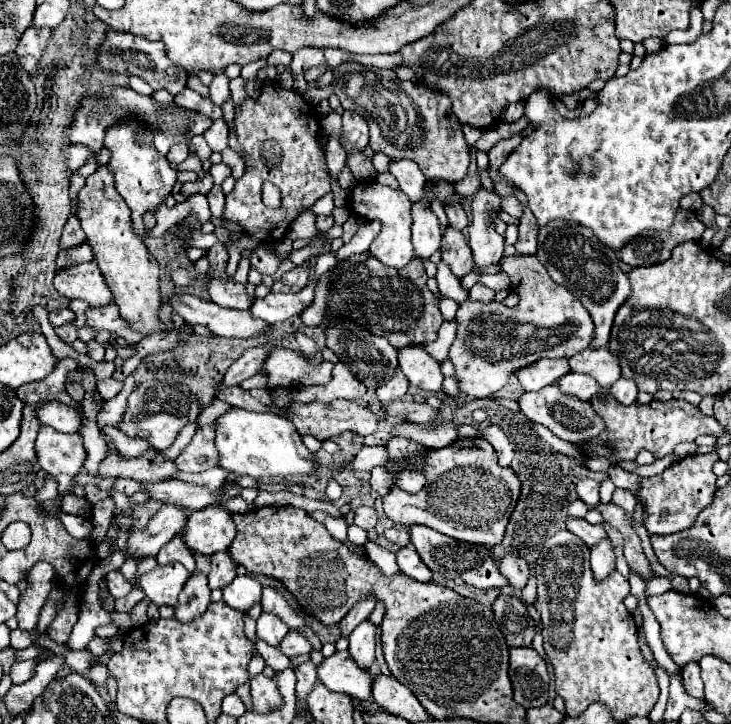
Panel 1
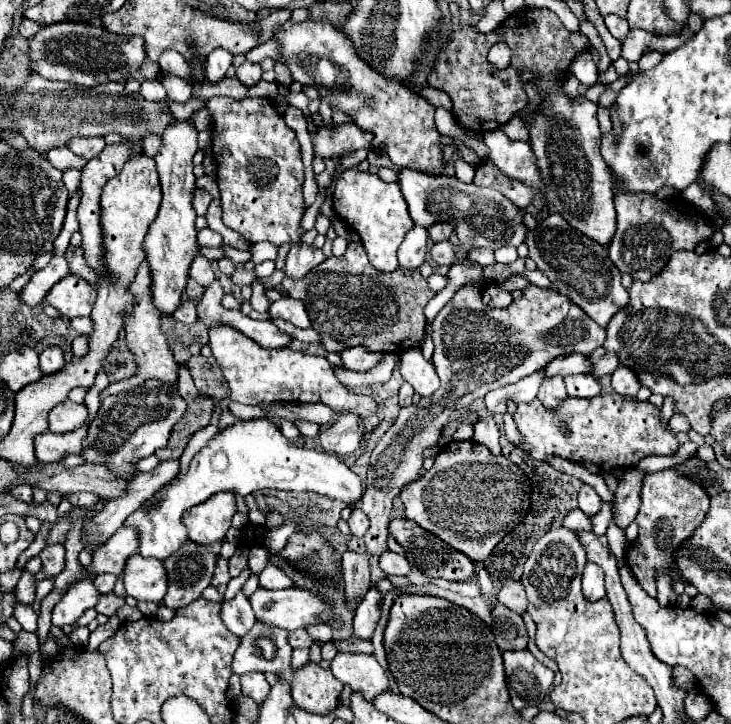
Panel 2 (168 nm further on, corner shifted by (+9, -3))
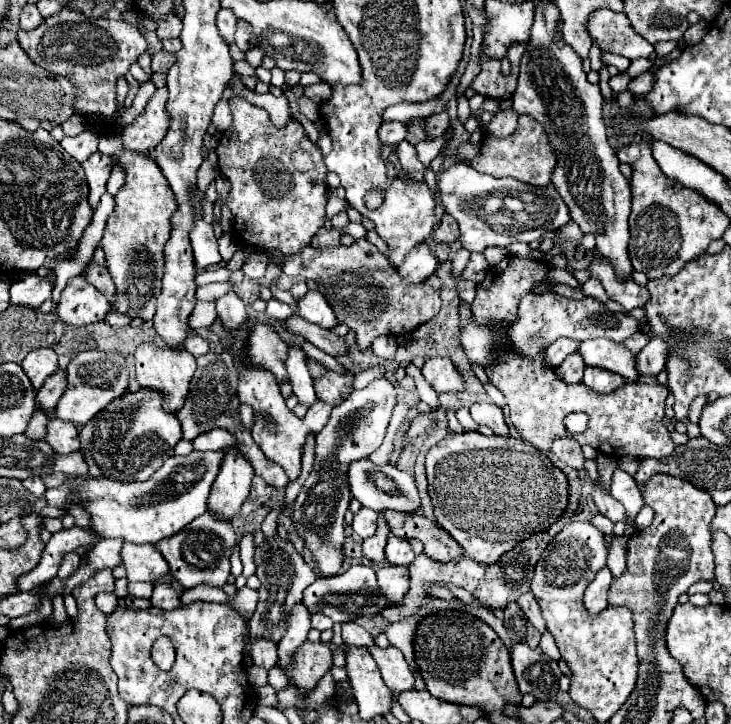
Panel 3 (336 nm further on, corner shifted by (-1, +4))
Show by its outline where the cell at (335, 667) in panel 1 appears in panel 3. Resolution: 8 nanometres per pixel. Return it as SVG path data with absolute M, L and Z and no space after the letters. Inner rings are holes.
M370 646L368 652L376 660L380 672L382 672L382 678L392 692L398 694L398 692L410 690L414 686L414 674L410 672L410 668L408 668L408 664L398 648L394 648L394 646L388 646L388 648Z

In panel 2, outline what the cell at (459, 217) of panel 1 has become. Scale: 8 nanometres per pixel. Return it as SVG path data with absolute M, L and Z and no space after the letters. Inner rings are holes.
M434 223L432 227L428 227L428 235L434 243L448 239L452 235L452 231L454 231L454 227L448 225L448 223Z

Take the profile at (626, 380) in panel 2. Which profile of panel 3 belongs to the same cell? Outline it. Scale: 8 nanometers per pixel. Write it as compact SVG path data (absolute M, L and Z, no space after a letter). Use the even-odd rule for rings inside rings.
M650 340L634 358L638 376L658 376L666 364L666 344L662 340Z

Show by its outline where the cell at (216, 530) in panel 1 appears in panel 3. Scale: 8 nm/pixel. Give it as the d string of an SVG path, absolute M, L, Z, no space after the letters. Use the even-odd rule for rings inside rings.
M226 448L226 452L234 452L234 456L226 456L226 460L222 460L218 480L214 480L214 488L208 496L208 512L218 520L232 522L248 498L254 468L238 454L236 448Z

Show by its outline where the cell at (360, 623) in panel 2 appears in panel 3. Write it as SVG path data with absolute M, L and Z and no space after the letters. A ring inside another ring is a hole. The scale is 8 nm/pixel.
M392 566L392 568L380 568L376 572L378 576L378 586L380 594L384 600L394 606L400 604L404 594L408 592L408 576L406 576L406 566Z

